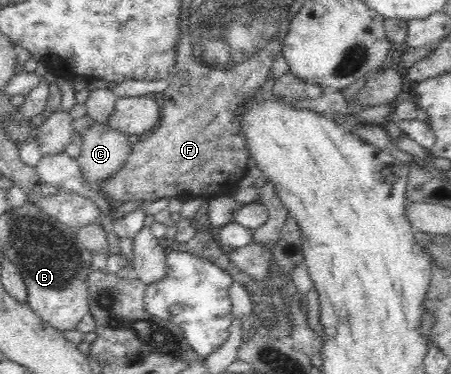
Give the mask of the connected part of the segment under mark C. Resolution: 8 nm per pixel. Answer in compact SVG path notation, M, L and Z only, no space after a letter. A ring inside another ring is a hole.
M94 121L82 131L82 138L77 163L82 171L82 177L86 179L90 188L98 189L104 179L111 177L126 162L132 144L128 141L127 135L98 121Z

